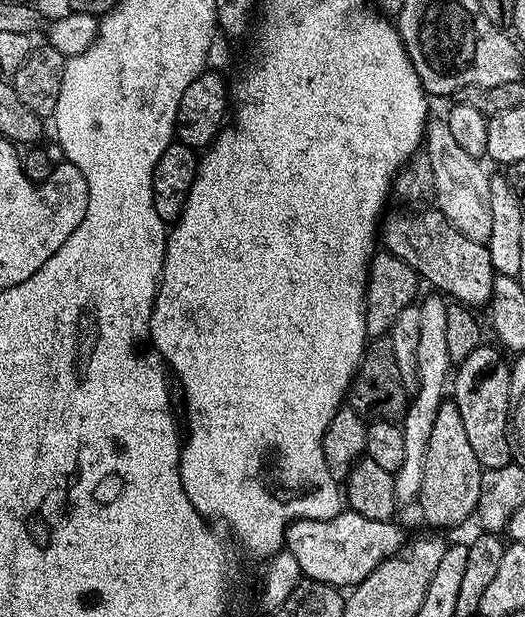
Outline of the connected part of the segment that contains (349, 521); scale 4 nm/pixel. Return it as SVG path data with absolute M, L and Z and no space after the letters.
M349 508L332 514L328 520L297 518L286 527L284 550L305 577L329 586L353 588L403 546L402 530L396 523L368 520L368 516L360 516Z

